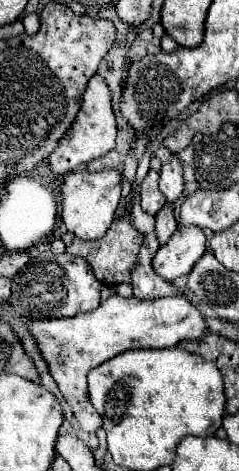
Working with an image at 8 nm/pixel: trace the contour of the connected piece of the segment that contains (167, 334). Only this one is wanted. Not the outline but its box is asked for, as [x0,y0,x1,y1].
[29,294,209,434]

